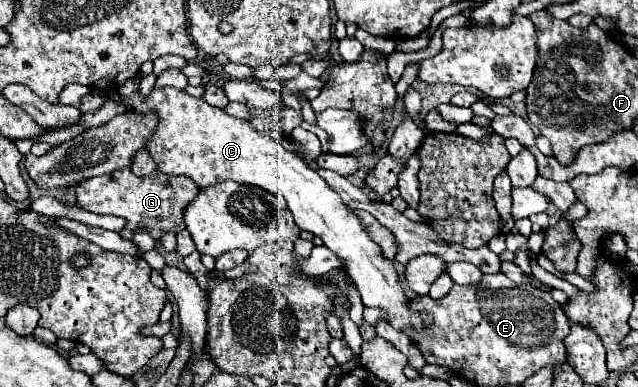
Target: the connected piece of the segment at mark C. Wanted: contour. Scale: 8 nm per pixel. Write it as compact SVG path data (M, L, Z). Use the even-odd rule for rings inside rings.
M174 87L152 89L146 99L134 93L130 99L124 99L124 103L130 111L158 113L160 123L152 133L148 153L162 173L186 175L200 189L230 179L236 183L264 187L274 195L284 197L298 227L320 237L322 243L342 261L344 271L356 283L362 295L364 307L384 311L388 315L388 323L402 333L426 331L418 311L410 307L412 299L406 297L394 263L384 257L382 247L370 237L354 209L344 205L342 197L338 197L338 193L334 193L334 189L330 189L318 171L310 169L302 157L290 153L268 135L258 133L248 121L232 117L224 113L224 109L212 107L206 101Z

